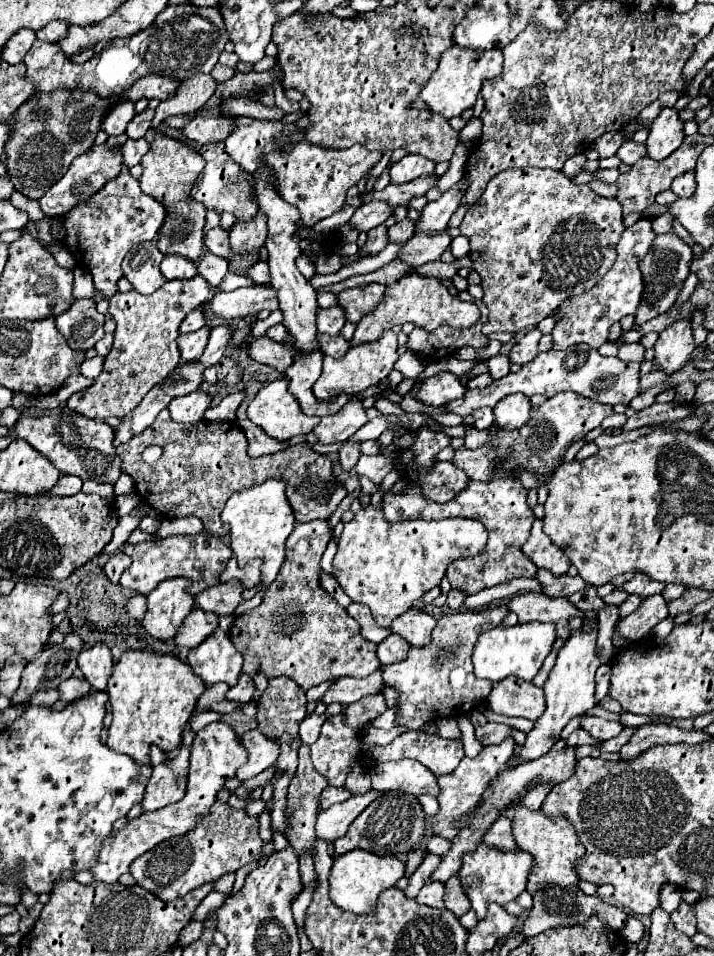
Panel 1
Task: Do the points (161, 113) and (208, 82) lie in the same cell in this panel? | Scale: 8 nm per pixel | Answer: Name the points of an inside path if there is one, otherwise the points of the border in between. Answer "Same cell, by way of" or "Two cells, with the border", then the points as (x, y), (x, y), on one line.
Same cell, by way of (183, 101)

